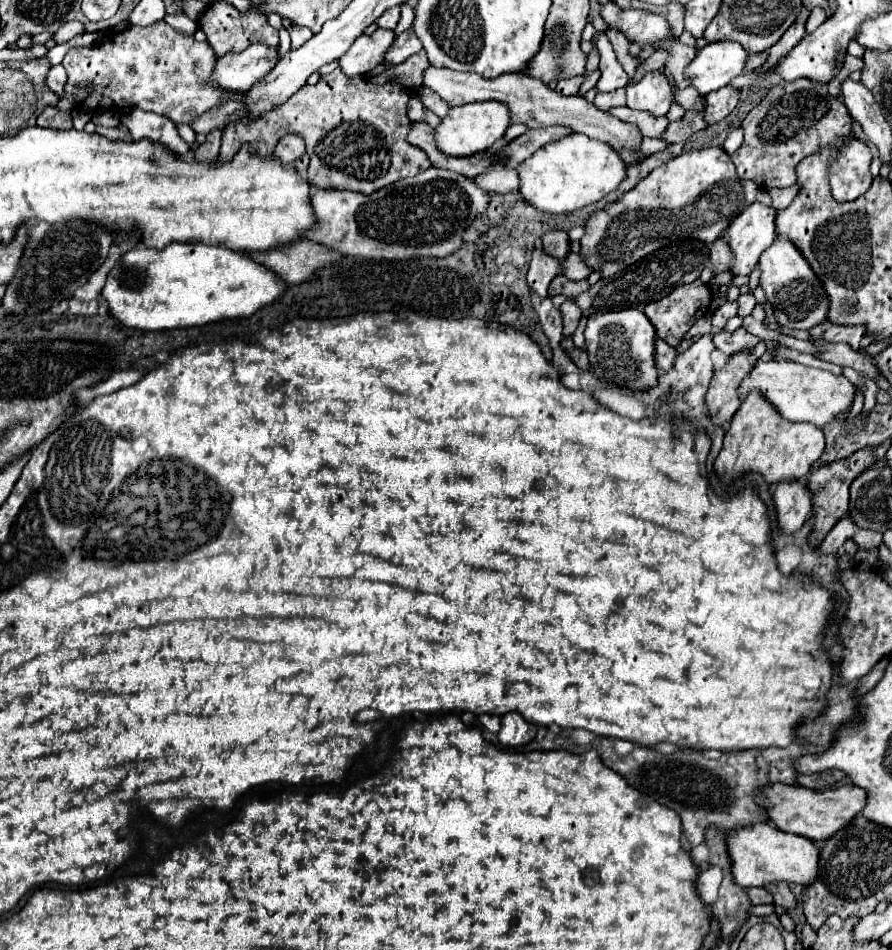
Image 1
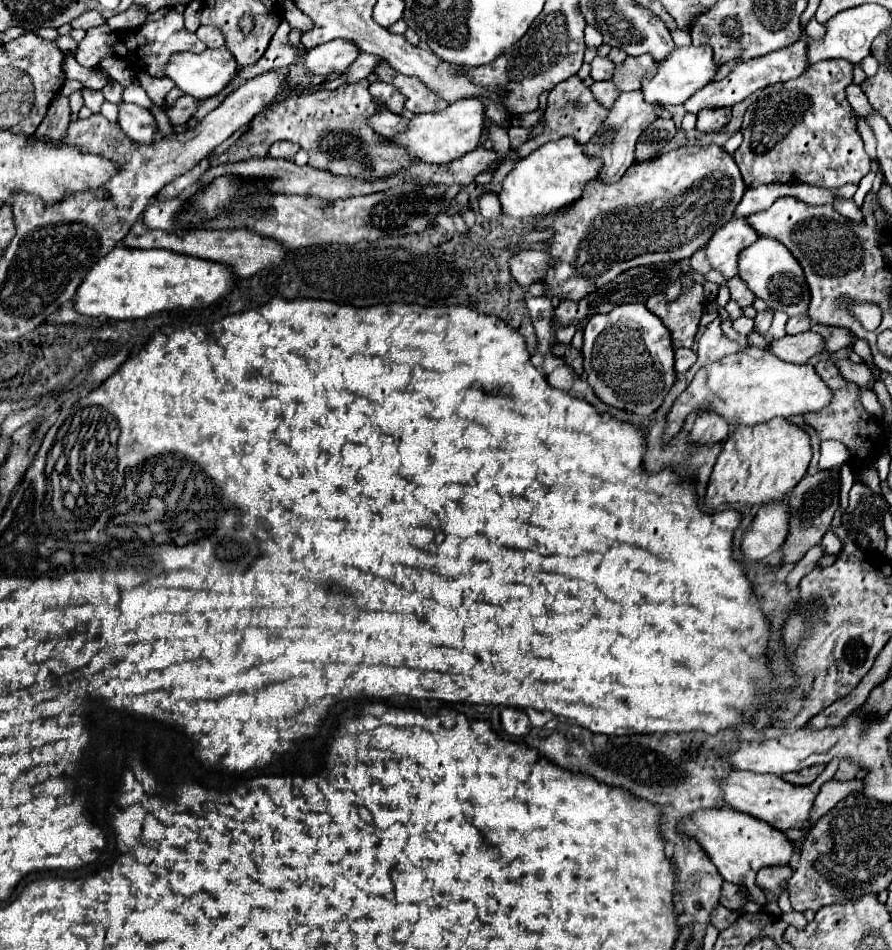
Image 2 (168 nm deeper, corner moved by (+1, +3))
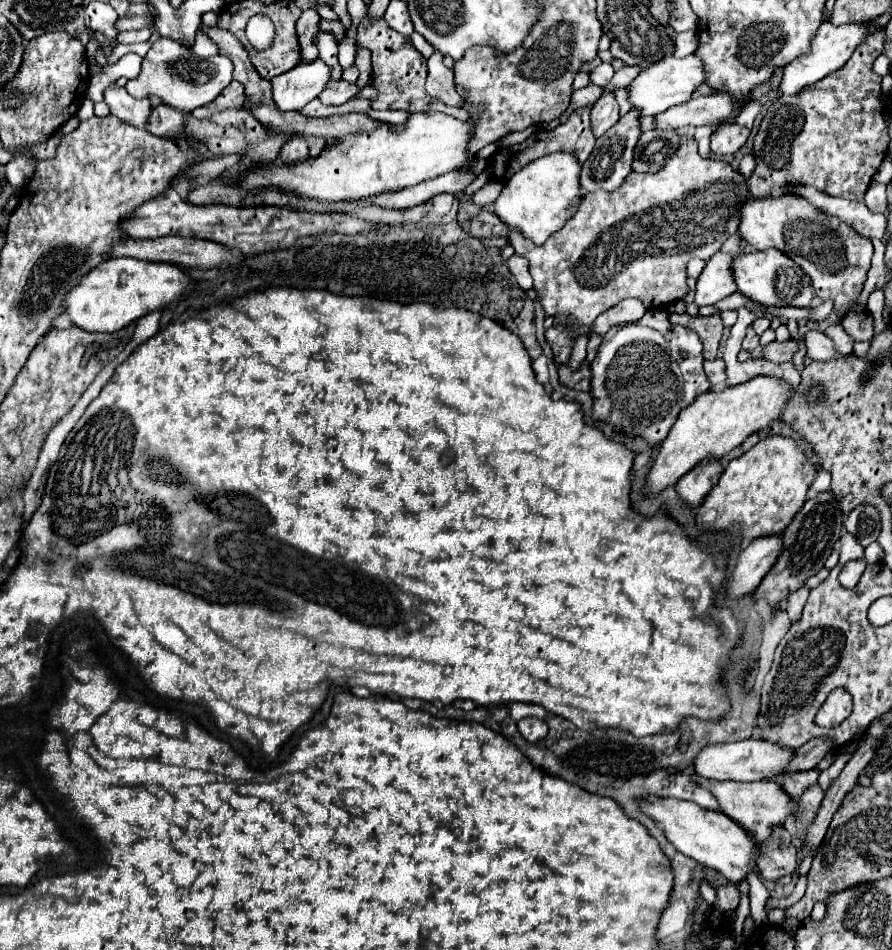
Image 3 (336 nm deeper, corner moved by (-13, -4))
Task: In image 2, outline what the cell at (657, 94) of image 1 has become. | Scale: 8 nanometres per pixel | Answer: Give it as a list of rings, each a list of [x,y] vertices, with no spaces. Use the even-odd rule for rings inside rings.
[[[629,91],[629,93],[621,93],[617,97],[617,101],[613,103],[613,107],[609,109],[605,121],[601,123],[601,127],[597,129],[595,137],[589,139],[589,143],[583,145],[585,149],[585,155],[589,157],[597,157],[603,161],[601,165],[601,173],[597,175],[603,183],[615,183],[625,171],[629,165],[635,163],[635,157],[633,157],[633,151],[635,151],[635,143],[639,139],[639,135],[643,133],[643,129],[653,123],[657,119],[657,107],[659,105],[649,105],[643,101],[643,95],[641,91]]]

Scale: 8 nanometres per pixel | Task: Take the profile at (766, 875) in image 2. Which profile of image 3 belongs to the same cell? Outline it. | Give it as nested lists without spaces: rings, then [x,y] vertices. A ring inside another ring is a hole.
[[[783,826],[775,828],[773,836],[763,842],[763,854],[759,856],[757,864],[761,878],[771,882],[791,876],[797,870],[797,850],[791,844],[791,836]]]

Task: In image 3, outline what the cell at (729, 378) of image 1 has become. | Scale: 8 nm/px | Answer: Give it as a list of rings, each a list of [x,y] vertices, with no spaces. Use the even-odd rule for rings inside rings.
[[[705,458],[677,482],[679,496],[689,504],[699,506],[703,498],[709,494],[709,490],[717,484],[721,472],[721,458]]]

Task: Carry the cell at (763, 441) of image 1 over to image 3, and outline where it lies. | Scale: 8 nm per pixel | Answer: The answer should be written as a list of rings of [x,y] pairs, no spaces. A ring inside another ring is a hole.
[[[767,436],[759,446],[753,446],[749,452],[729,462],[717,486],[697,508],[697,524],[703,530],[727,530],[729,524],[739,522],[745,540],[763,534],[781,534],[805,504],[815,476],[817,466],[793,438]]]

